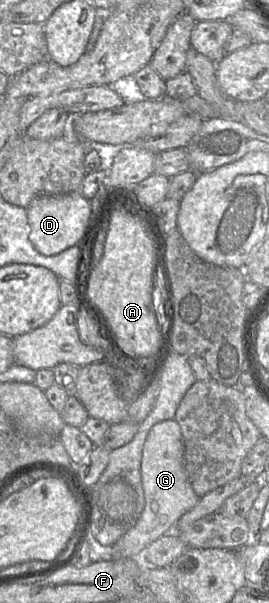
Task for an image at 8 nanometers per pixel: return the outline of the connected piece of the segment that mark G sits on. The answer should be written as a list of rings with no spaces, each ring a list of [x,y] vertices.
[[[175,419],[153,425],[144,443],[141,460],[141,479],[144,491],[144,509],[137,523],[107,550],[104,556],[115,559],[139,559],[146,548],[160,537],[172,532],[182,515],[200,500],[194,492],[184,466],[184,440]]]

